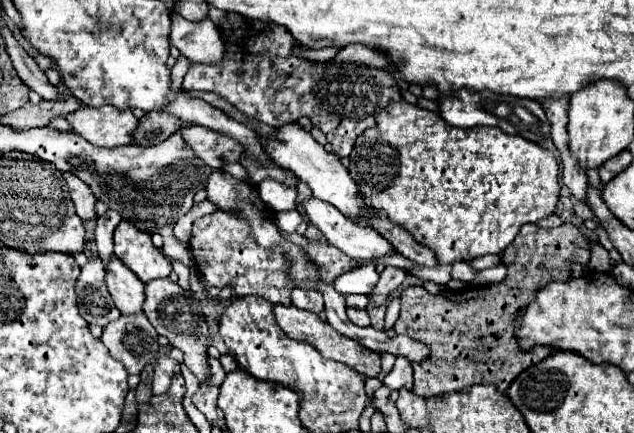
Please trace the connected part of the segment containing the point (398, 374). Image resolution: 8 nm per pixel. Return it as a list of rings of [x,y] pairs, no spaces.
[[[402,356],[396,358],[396,364],[394,364],[394,368],[386,374],[384,384],[386,384],[390,390],[400,390],[400,388],[412,390],[412,386],[414,386],[412,368],[410,368],[410,364],[408,364],[406,358],[402,358]]]

